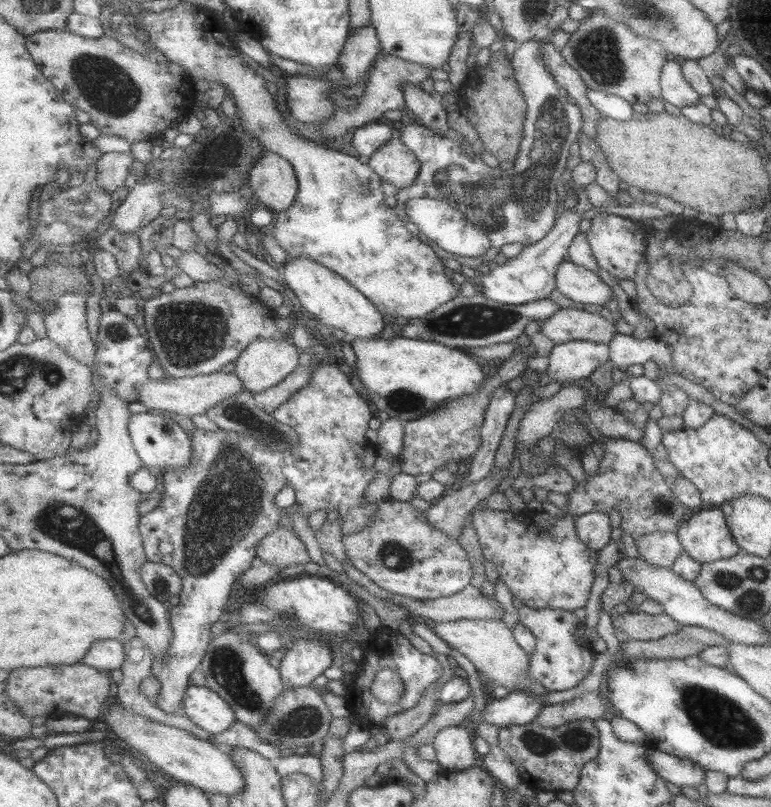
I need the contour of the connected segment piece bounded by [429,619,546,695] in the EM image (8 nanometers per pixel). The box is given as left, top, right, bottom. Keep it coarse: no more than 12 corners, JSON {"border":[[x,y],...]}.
{"border":[[501,619],[433,623],[431,630],[509,692],[546,690],[532,657]]}

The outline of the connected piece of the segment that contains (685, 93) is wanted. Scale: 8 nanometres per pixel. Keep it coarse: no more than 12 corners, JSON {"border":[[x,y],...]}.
{"border":[[667,59],[660,72],[660,97],[677,108],[695,104],[699,94]]}

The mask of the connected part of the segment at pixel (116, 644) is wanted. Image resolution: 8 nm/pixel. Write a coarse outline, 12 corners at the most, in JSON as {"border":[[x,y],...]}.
{"border":[[119,638],[99,640],[82,661],[109,672],[123,667],[126,649]]}

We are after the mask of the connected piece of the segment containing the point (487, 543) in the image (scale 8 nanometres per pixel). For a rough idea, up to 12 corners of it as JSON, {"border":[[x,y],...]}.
{"border":[[472,510],[484,556],[522,604],[586,605],[598,550],[579,516]]}

